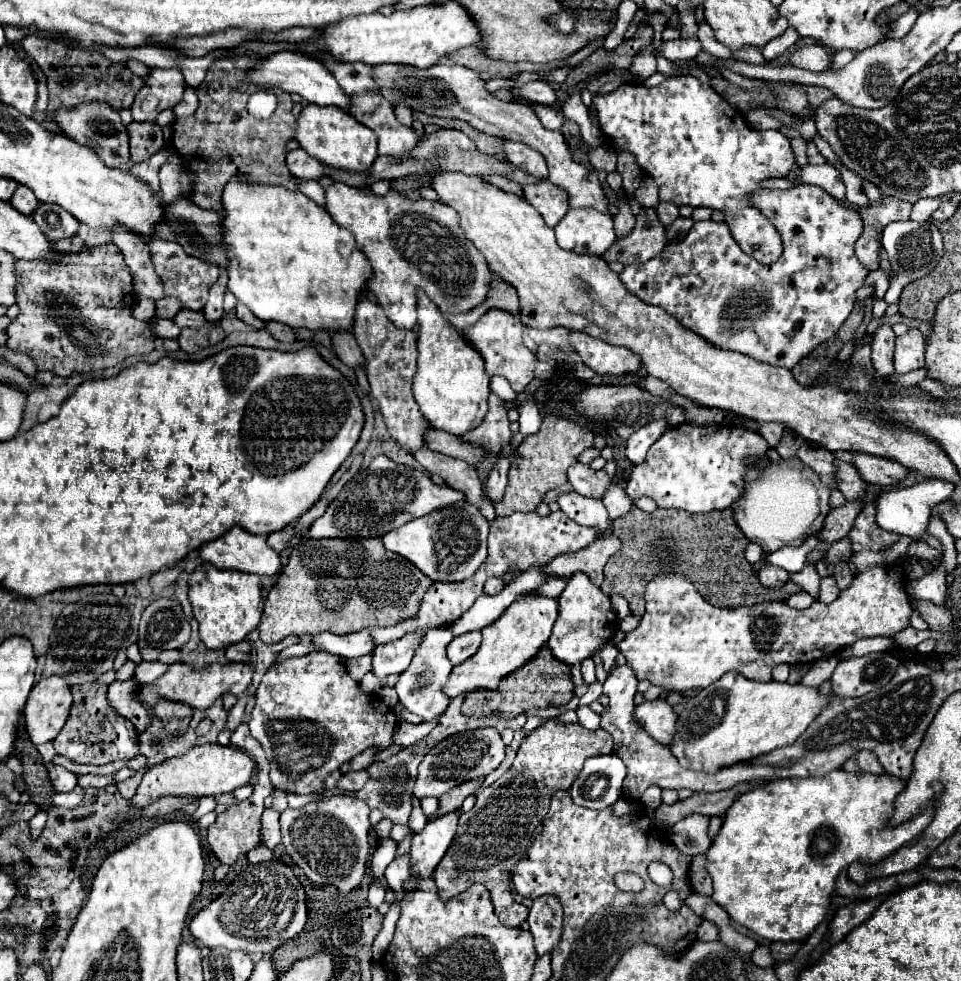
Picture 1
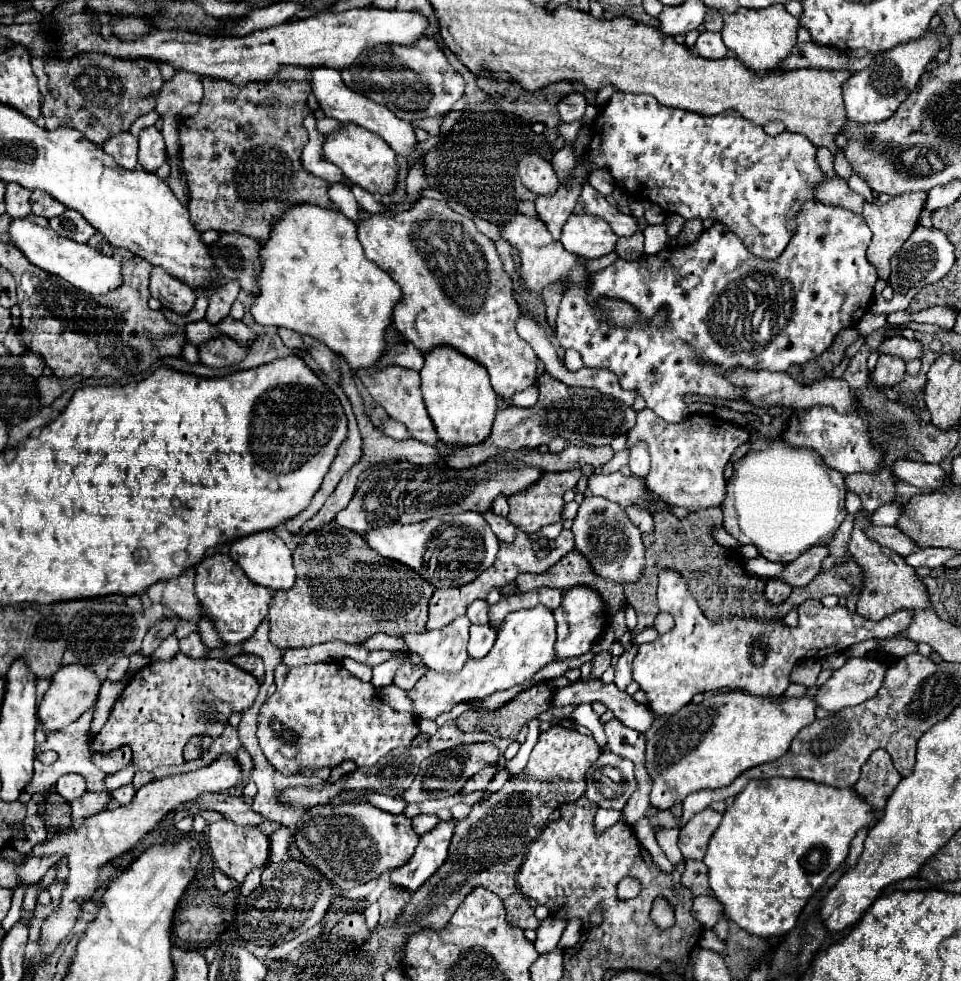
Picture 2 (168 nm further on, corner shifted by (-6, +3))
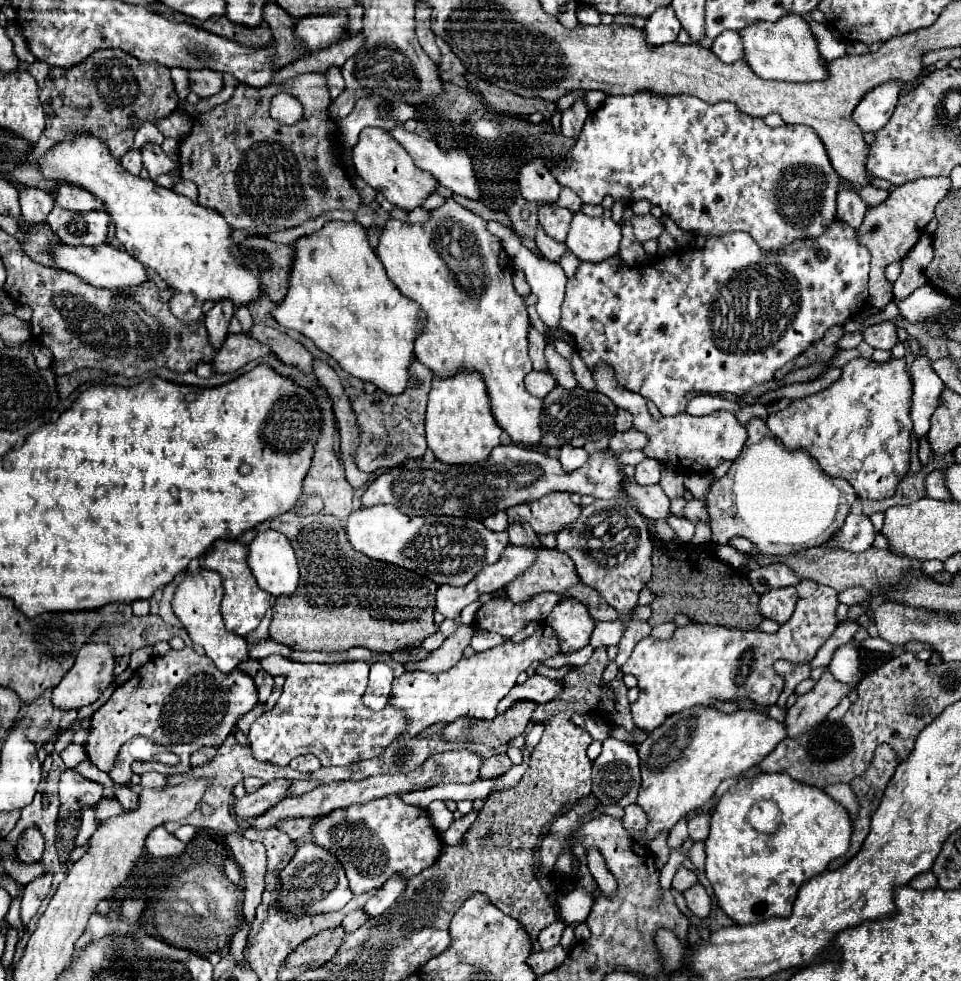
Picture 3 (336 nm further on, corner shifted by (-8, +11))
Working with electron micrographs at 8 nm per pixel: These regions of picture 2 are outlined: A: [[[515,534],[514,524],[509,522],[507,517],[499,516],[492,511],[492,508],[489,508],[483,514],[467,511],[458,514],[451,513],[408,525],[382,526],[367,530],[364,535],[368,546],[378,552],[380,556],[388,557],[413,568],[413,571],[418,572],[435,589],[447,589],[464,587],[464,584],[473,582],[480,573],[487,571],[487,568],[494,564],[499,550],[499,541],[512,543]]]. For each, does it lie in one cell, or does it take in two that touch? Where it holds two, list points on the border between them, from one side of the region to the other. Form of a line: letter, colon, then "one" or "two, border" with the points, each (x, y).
A: two, border (482, 514), (489, 528), (499, 540)

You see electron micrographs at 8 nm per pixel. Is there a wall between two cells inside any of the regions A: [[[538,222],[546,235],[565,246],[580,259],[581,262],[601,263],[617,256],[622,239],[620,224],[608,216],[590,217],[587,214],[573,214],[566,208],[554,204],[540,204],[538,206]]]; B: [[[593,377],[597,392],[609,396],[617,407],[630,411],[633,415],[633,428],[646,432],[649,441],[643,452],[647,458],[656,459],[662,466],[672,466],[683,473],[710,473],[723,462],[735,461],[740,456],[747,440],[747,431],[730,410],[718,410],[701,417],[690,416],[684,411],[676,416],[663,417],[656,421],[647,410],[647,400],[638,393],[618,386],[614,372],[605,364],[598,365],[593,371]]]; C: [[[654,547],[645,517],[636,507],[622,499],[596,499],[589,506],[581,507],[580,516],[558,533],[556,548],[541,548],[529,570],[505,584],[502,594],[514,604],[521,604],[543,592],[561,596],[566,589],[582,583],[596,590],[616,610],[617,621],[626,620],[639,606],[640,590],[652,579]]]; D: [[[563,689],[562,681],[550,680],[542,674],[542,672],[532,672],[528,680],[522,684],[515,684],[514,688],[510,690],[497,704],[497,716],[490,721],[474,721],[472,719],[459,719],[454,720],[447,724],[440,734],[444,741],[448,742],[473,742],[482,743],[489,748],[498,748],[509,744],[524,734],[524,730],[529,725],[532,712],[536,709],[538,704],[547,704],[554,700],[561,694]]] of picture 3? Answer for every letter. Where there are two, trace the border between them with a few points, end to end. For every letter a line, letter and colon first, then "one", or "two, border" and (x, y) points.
A: two, border (573, 215), (566, 232), (565, 242)
B: one
C: two, border (555, 548), (557, 551), (563, 551), (569, 557), (580, 583)
D: two, border (536, 705), (533, 701), (518, 701), (505, 711), (497, 714)

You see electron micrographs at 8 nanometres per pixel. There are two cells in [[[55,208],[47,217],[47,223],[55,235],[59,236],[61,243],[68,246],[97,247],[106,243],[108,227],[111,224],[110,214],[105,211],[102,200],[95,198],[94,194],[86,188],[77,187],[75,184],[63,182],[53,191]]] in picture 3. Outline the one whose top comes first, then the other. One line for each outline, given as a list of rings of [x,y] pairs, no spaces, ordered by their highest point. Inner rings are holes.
[[[63,182],[53,191],[55,205],[74,210],[74,212],[91,212],[91,210],[105,211],[102,200],[95,198],[94,194],[86,188],[77,187],[75,184]]]
[[[55,205],[47,217],[55,235],[68,246],[97,247],[105,244],[111,222],[106,211],[74,212],[59,205]]]

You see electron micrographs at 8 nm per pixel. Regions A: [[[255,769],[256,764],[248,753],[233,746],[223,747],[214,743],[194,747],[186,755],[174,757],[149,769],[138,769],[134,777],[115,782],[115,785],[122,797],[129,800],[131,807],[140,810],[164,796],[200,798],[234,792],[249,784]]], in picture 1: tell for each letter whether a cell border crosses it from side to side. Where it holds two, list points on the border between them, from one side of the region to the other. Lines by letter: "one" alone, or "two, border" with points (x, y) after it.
A: two, border (147, 769), (141, 776), (135, 788), (135, 793), (129, 800)

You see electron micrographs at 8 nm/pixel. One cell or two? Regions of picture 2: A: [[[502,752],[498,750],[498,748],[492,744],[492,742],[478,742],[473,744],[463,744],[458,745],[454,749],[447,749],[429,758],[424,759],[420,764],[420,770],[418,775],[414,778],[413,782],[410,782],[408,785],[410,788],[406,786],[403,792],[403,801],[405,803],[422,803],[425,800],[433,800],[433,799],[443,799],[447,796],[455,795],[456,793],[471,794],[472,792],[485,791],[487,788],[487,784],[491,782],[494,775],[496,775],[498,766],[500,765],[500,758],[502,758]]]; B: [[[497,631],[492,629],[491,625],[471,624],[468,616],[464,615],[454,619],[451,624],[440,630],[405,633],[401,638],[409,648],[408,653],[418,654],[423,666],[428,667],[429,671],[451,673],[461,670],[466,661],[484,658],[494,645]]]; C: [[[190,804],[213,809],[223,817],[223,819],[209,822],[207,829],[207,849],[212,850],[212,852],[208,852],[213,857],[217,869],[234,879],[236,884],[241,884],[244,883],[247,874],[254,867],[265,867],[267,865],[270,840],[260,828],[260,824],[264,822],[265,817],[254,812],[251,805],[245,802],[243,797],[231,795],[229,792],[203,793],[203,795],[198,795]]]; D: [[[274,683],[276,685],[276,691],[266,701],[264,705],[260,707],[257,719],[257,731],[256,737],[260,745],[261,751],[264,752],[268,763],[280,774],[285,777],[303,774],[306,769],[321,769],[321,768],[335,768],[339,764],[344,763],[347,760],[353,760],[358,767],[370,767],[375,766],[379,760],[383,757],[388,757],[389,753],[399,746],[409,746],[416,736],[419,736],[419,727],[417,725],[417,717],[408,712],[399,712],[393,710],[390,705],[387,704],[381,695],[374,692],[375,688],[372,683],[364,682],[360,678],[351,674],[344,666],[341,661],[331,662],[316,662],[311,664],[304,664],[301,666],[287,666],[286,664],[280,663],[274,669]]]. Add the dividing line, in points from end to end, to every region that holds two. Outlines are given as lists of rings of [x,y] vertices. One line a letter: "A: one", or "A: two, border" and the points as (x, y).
A: two, border (497, 767), (487, 766), (482, 768), (463, 785), (462, 792)
B: two, border (471, 624), (468, 629), (466, 643), (466, 653), (470, 659)
C: two, border (223, 819), (229, 818), (240, 825), (259, 825)
D: one

